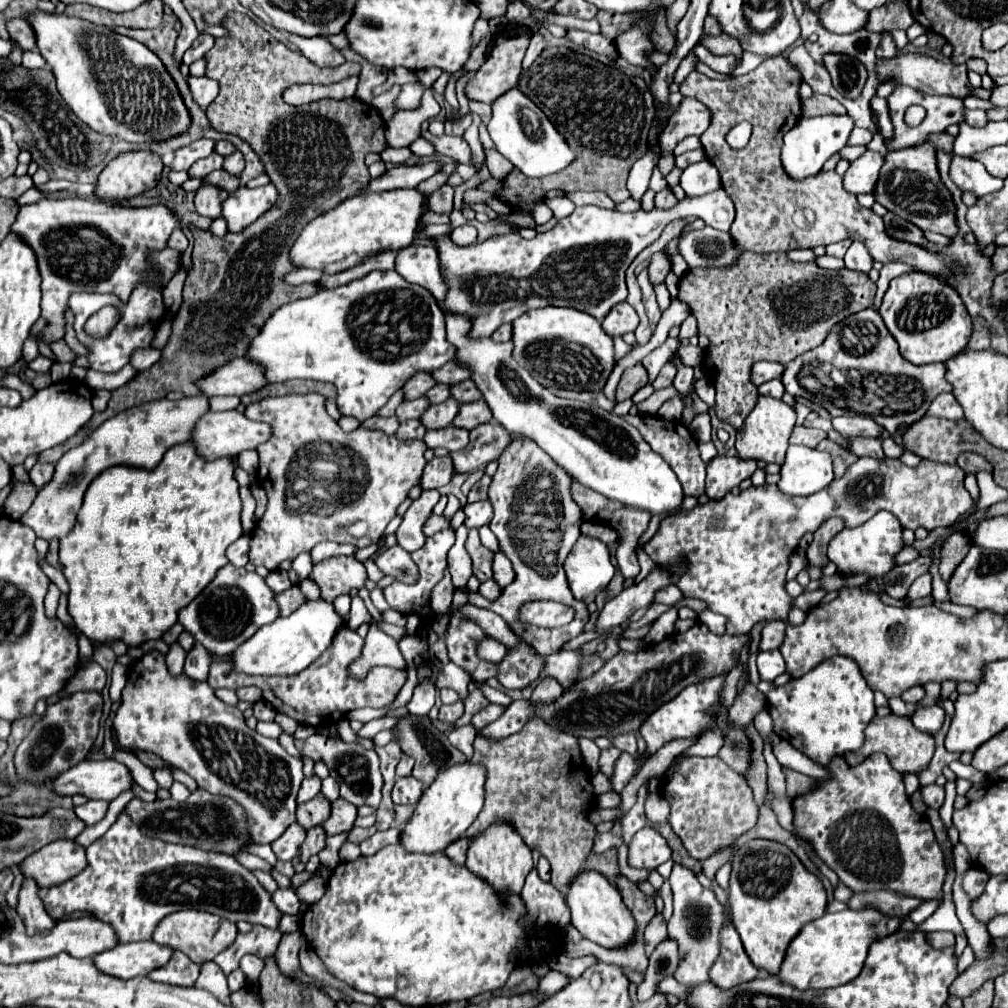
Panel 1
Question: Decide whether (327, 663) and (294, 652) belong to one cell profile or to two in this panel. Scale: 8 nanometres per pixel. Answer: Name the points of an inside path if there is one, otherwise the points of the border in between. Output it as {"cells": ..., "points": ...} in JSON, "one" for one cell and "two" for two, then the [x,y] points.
{"cells":"two","points":[[229,661],[238,672],[248,673],[250,676],[297,675],[297,673],[308,669],[309,665],[312,665],[333,644],[337,633],[346,626]]}

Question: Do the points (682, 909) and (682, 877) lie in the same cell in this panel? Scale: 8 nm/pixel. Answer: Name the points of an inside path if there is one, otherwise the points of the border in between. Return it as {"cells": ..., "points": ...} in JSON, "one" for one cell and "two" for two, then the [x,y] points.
{"cells":"one","points":[[681,893]]}

